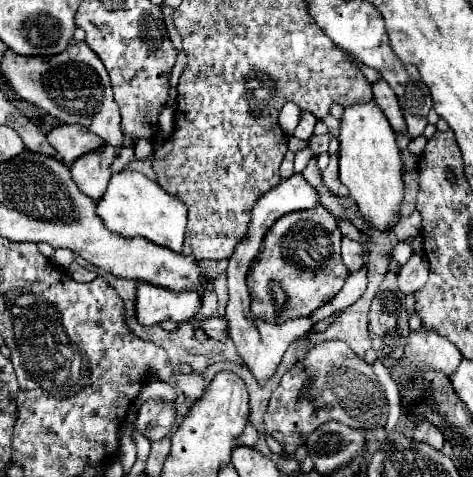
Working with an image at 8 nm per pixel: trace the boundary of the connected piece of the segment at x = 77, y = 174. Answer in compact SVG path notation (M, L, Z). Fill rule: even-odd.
M106 145L100 153L88 153L76 159L74 165L70 165L72 179L76 181L78 189L88 195L92 201L100 201L112 173L122 171L122 167L132 161L134 157L134 145L126 147L112 147Z

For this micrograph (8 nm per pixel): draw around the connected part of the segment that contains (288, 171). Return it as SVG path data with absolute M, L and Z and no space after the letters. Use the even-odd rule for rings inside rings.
M288 151L288 155L284 155L284 159L280 166L280 177L282 177L282 179L288 179L288 177L295 172L294 158L295 153L292 151Z

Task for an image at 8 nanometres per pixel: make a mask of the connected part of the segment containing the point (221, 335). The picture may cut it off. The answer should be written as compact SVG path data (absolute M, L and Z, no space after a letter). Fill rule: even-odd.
M218 317L202 319L202 321L198 321L194 327L202 329L210 339L216 339L216 341L226 341L226 339L228 339L228 325L226 325L226 319L218 319Z

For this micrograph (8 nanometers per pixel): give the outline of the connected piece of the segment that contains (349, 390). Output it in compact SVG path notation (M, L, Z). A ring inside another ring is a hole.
M324 341L314 345L302 361L298 361L272 393L264 415L266 433L272 435L286 453L294 453L316 427L326 421L338 421L354 429L384 427L388 417L388 401L372 367L360 359L344 341Z

